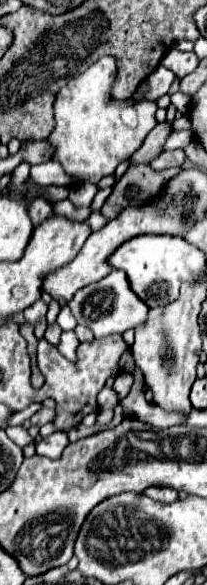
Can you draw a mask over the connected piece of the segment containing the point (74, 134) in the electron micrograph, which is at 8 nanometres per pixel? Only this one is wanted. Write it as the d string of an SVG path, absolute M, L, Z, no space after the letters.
M105 56L91 64L81 76L69 80L55 100L55 130L49 142L57 148L55 160L61 162L65 172L79 182L99 182L103 176L113 174L115 168L131 158L143 144L145 136L155 128L155 102L113 102L103 84L113 84L117 74L115 58Z

